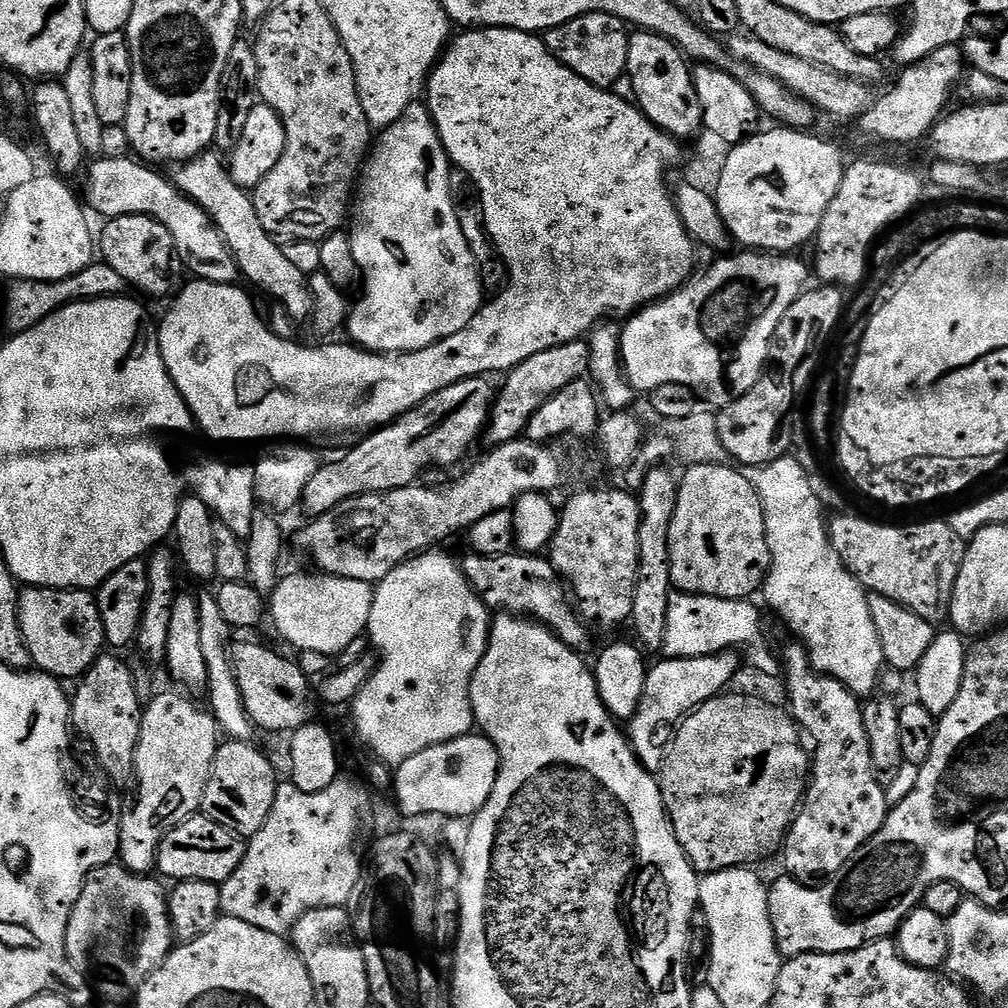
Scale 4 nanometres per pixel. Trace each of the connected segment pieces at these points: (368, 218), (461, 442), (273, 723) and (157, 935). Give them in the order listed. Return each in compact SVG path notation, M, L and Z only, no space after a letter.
M420 102L410 105L398 122L383 129L369 151L358 181L358 199L350 212L352 253L362 273L364 293L351 309L346 329L361 348L370 352L417 352L450 338L450 334L458 334L485 303L480 266L466 242L466 234L462 234L457 205L452 204L448 168L450 161L436 124Z
M473 378L462 380L454 386L446 386L446 390L438 390L438 394L426 398L426 402L411 408L405 416L365 435L357 443L361 444L357 448L350 449L341 460L336 460L333 464L321 463L310 478L310 482L304 484L302 508L304 504L309 517L325 516L327 512L333 512L343 500L362 496L365 492L389 492L395 488L411 488L427 468L444 468L447 464L458 463L471 450L472 443L479 436L485 435L489 426L493 405L498 397L497 389L492 389L490 381L491 379L488 378Z
M244 640L231 649L232 669L239 682L242 702L253 723L268 732L291 733L303 724L313 723L317 719L312 709L314 688L308 685L308 676L292 660L279 656L272 648L264 644L255 644L252 640Z
M105 862L104 865L100 868L96 868L88 876L88 879L85 880L84 885L80 890L80 897L78 902L73 905L72 913L68 918L68 925L66 926L66 934L64 935L64 950L67 956L67 959L70 961L71 967L72 964L77 968L78 971L84 972L84 976L89 985L97 993L100 992L108 1000L128 1000L131 1001L135 997L136 993L139 992L140 988L146 982L146 978L150 978L150 974L154 969L160 965L168 956L168 953L172 951L174 947L174 933L172 930L172 915L168 912L168 898L169 893L166 891L166 888L163 888L159 884L161 881L159 879L151 880L153 877L148 874L141 874L138 872L129 872L123 864L119 862Z

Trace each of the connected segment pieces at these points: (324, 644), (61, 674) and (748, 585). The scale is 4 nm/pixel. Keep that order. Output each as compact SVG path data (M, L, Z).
M315 574L316 576L285 575L270 597L270 620L276 623L280 636L288 644L304 652L317 652L320 656L335 657L344 652L355 640L365 635L372 609L373 585L341 576Z
M25 587L20 592L18 622L33 665L64 682L83 676L106 648L96 597L88 590Z
M696 465L679 481L680 493L670 522L672 583L694 596L747 600L764 587L772 565L764 507L739 467Z

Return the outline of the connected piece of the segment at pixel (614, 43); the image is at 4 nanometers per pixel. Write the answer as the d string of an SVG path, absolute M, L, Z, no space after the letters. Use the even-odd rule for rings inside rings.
M595 12L594 14L582 14L582 18L574 18L570 22L566 22L562 26L552 28L546 33L546 43L548 49L570 70L574 70L574 74L578 74L582 78L586 78L586 82L590 82L599 88L611 89L612 84L616 84L621 79L625 79L628 70L628 38L630 35L629 25L620 20L616 16L610 14L602 14Z

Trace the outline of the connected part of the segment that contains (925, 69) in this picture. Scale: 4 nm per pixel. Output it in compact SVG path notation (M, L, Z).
M947 47L935 50L917 64L907 65L901 72L904 73L897 78L896 85L881 100L879 97L858 120L866 135L885 140L888 144L912 144L931 133L937 120L949 107L948 95L952 87L956 83L957 87L965 75L966 60L959 47Z

